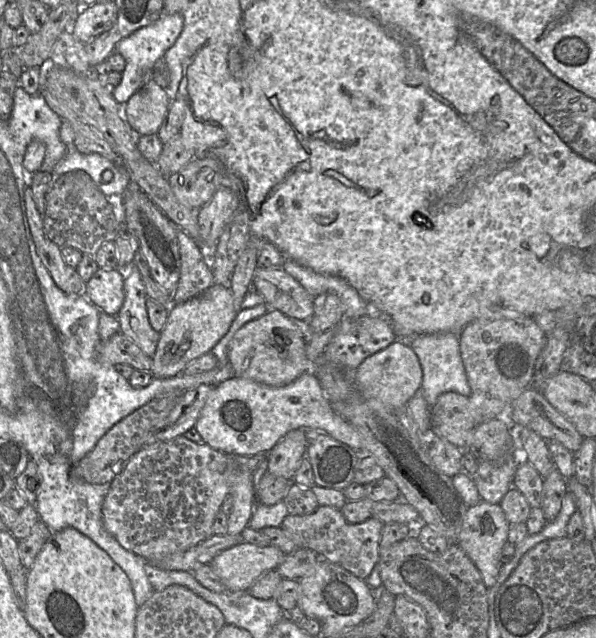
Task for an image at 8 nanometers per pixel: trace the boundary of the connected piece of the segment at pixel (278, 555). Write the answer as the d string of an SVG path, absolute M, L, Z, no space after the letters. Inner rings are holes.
M243 531L241 536L244 539L244 543L232 547L220 554L218 554L210 563L215 573L220 578L223 585L227 588L228 591L237 592L237 591L248 591L252 584L260 578L264 573L275 570L277 567L283 562L286 555L276 546L269 545L265 547L260 547L251 543L248 543L243 535Z

